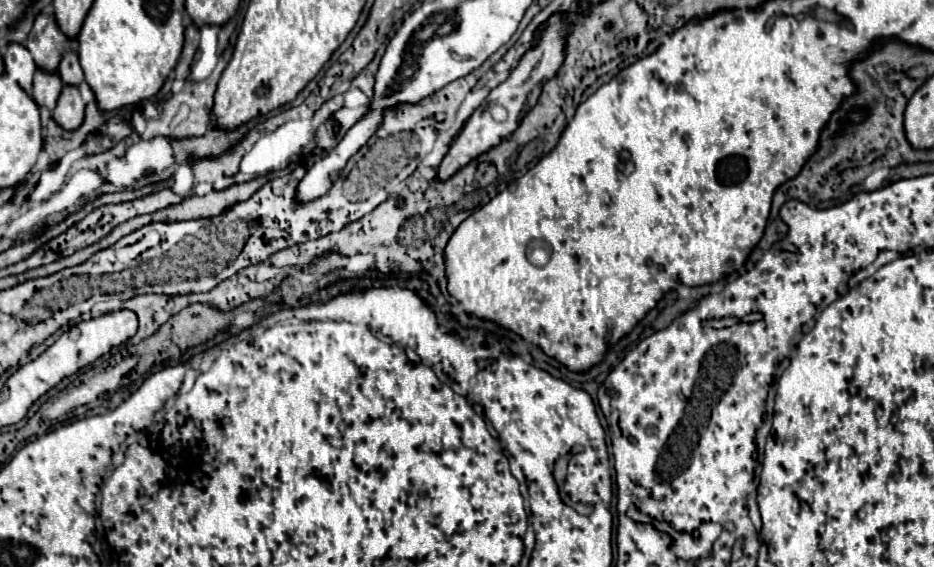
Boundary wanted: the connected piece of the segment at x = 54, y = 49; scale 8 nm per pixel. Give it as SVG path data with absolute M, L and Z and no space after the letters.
M44 11L36 15L34 27L28 35L26 47L34 55L38 67L46 71L56 71L62 55L62 31L54 21L54 15L46 15Z

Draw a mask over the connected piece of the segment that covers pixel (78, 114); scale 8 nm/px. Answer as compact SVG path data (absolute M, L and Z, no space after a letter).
M64 85L58 105L52 111L52 117L56 119L56 123L66 129L78 129L84 121L84 101L80 97L80 91L76 85Z

